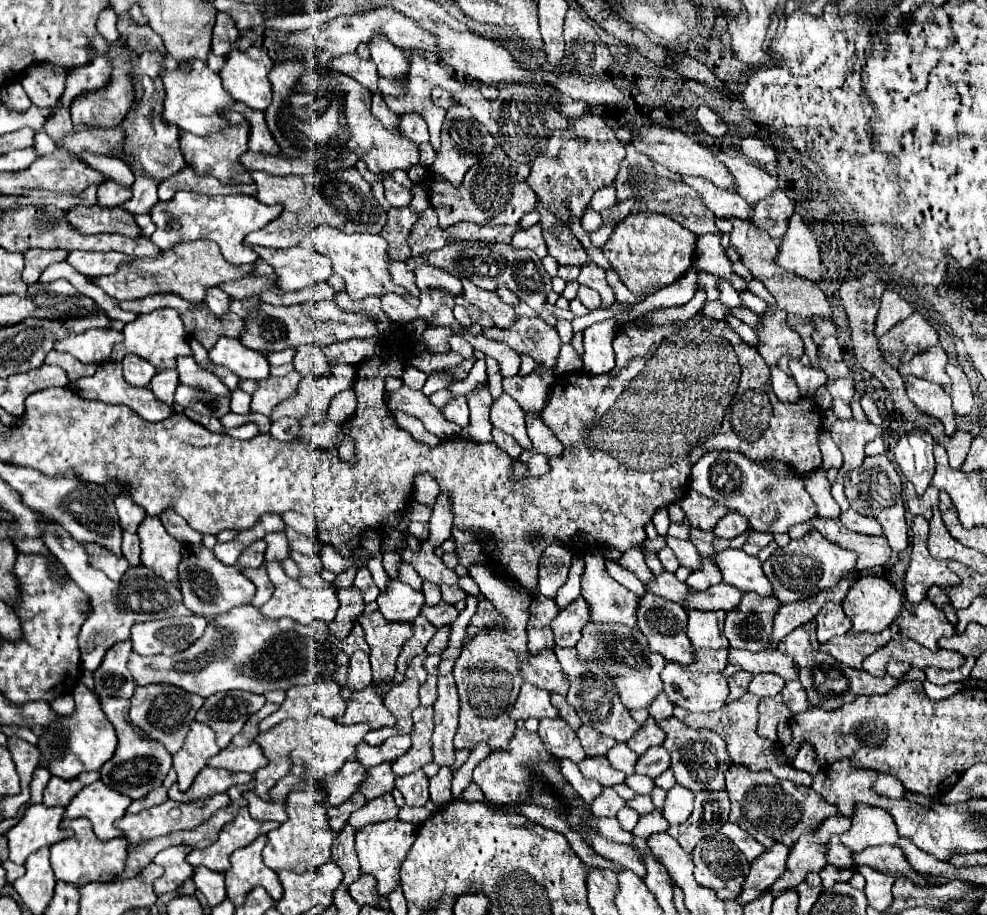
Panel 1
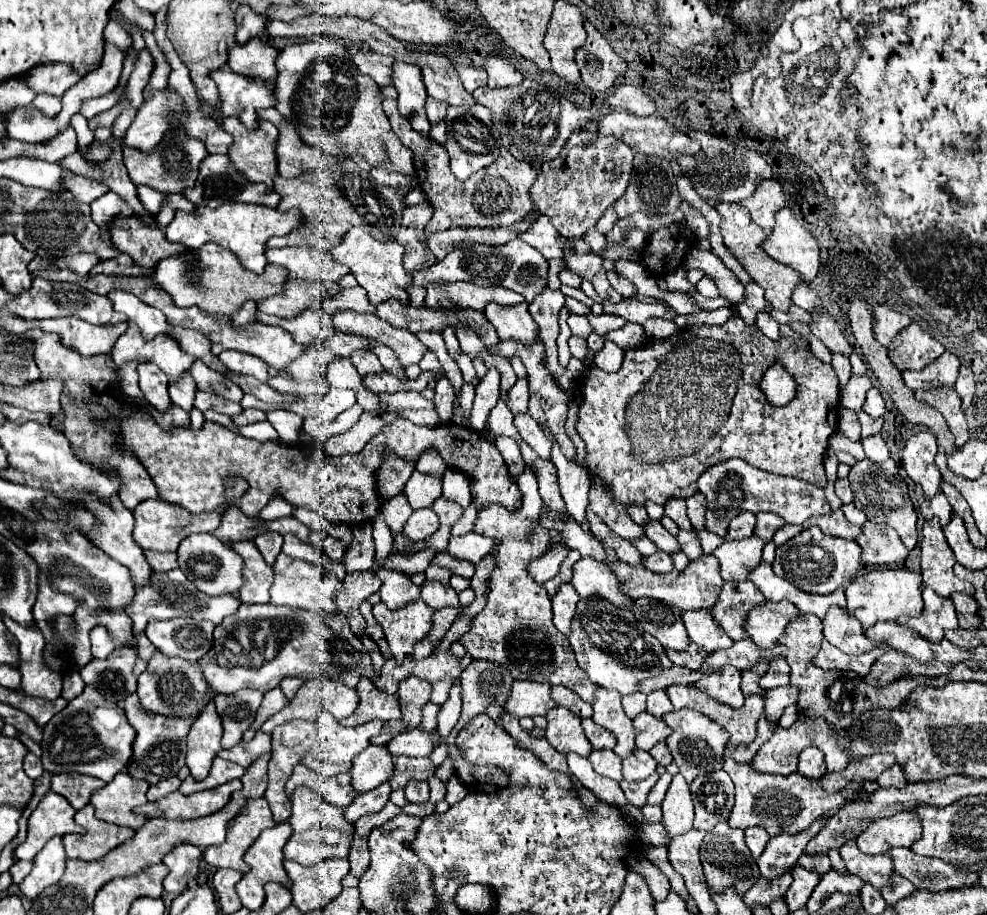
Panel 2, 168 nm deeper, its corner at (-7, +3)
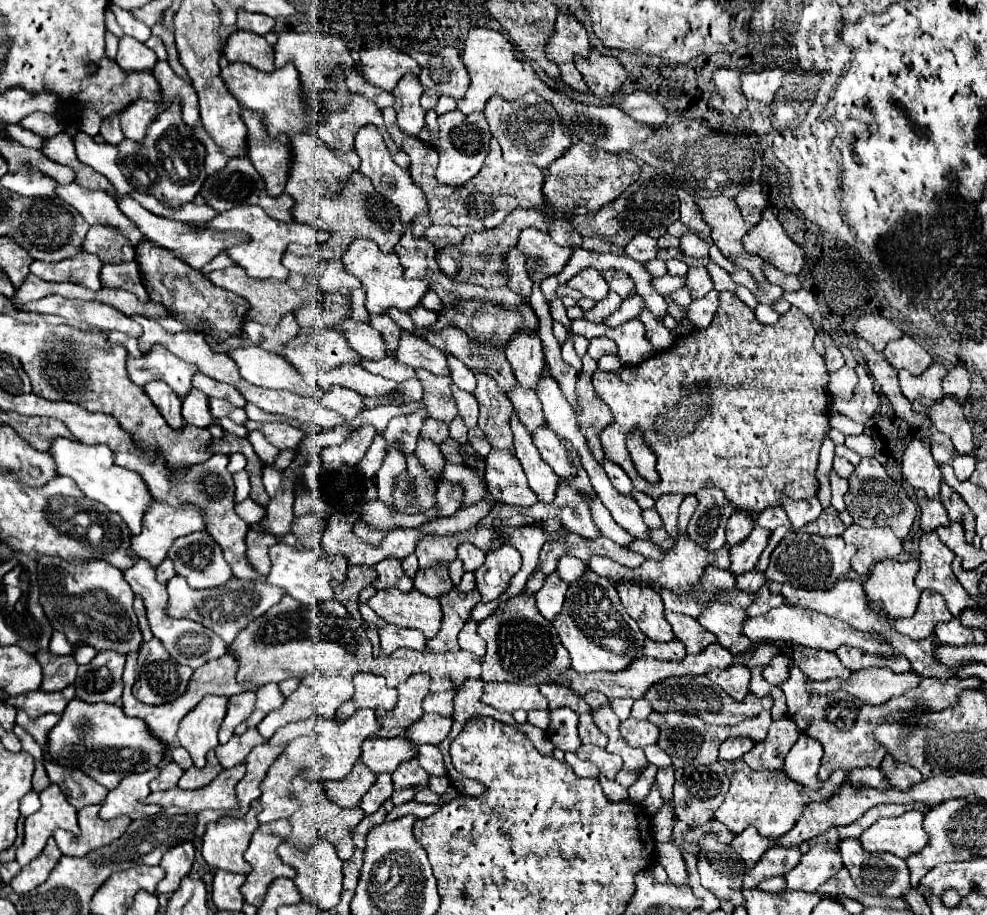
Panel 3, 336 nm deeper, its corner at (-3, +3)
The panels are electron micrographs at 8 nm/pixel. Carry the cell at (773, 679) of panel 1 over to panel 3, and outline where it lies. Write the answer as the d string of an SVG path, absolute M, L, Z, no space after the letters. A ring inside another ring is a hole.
M779 653L765 669L763 669L763 679L771 685L781 685L783 681L789 679L789 667L791 667L791 657L785 653Z

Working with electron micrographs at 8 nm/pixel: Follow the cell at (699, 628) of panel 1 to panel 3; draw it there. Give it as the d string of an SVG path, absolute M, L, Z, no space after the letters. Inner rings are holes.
M665 611L665 619L673 627L675 639L679 639L685 645L687 653L701 653L707 645L717 641L715 635L711 635L705 629L701 629L699 623L693 617L689 617L689 615Z

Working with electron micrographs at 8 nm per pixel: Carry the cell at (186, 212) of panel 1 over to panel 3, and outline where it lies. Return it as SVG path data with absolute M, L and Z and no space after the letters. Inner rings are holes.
M241 205L241 207L233 207L231 211L219 213L213 221L205 223L207 229L221 229L221 231L235 231L235 233L247 233L251 235L251 241L245 245L235 245L231 249L227 249L227 255L237 261L249 277L255 279L275 279L275 281L287 281L291 275L303 275L303 273L295 273L289 269L289 255L291 257L311 257L311 255L293 255L289 253L289 243L299 243L299 245L319 245L321 241L329 239L327 229L317 231L305 223L285 223L285 221L277 221L273 217L269 217L261 207L257 205ZM288 245L288 247L287 247ZM286 251L286 252L285 252ZM287 255L287 267L281 265L281 257ZM293 273L293 274L289 274Z

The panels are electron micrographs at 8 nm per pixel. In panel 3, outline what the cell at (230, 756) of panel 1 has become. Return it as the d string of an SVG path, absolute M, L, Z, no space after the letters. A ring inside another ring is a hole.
M247 729L243 735L233 735L225 745L219 745L215 749L215 755L223 769L231 769L237 763L243 763L245 757L251 753L253 747L265 743L265 739L259 735L257 729Z

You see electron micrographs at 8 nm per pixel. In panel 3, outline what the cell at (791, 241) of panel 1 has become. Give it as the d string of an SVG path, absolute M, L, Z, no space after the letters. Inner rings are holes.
M771 209L763 211L761 221L743 235L741 243L747 253L759 255L765 263L771 263L783 273L797 275L805 263L801 247L789 239Z

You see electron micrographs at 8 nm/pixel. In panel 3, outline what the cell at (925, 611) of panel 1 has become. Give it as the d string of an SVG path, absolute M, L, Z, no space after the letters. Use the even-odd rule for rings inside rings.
M923 591L915 615L909 619L895 619L893 625L899 633L903 633L911 639L925 639L933 633L935 623L949 621L951 617L953 615L949 613L945 599L939 593Z

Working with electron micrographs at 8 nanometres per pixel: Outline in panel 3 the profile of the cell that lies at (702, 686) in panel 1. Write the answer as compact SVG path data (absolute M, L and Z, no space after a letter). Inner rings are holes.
M731 665L727 669L713 669L707 673L711 681L715 681L719 687L723 687L735 701L743 701L743 697L749 693L749 681L751 673L745 665Z

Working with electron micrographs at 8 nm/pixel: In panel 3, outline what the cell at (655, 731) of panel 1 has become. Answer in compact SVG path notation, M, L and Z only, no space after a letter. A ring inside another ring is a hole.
M633 717L621 721L621 737L631 745L631 747L647 747L657 743L659 737L659 727L653 725L651 721L643 719L637 721Z

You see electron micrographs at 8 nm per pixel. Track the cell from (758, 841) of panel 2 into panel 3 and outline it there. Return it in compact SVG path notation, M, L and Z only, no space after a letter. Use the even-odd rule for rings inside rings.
M747 827L731 843L731 847L743 857L743 861L749 869L753 869L757 865L757 859L769 849L769 845L771 845L771 841L761 837L755 827Z

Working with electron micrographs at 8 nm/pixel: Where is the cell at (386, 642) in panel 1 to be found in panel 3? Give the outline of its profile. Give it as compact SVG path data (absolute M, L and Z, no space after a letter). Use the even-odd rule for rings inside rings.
M377 591L369 599L369 607L387 623L419 629L427 639L433 639L441 629L441 605L439 599L421 595L419 591Z

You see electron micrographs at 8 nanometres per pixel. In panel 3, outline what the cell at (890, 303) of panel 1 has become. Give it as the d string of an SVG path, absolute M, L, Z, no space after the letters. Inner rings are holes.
M877 315L861 317L855 323L855 333L861 339L865 339L867 343L871 343L873 349L879 351L879 353L883 353L883 349L889 341L903 337L903 331L897 325L893 325L891 321L887 321L885 317L881 317L881 315L879 317Z

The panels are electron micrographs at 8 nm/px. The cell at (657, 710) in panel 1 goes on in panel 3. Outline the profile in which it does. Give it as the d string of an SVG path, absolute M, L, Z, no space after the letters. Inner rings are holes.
M645 699L635 701L635 705L633 705L633 709L631 709L631 717L633 717L633 719L647 719L651 713L653 713L653 709L651 709L649 703L645 703Z

